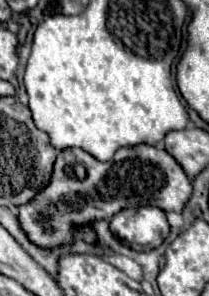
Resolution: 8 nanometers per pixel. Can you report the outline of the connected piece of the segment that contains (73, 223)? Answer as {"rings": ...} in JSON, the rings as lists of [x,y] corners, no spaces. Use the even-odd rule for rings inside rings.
{"rings":[[[137,144],[119,148],[107,162],[99,162],[81,148],[65,148],[57,154],[51,180],[33,200],[19,206],[17,220],[35,246],[53,250],[71,244],[81,226],[103,218],[109,220],[119,210],[157,206],[165,212],[181,212],[189,196],[189,178],[177,160],[161,146]]]}

